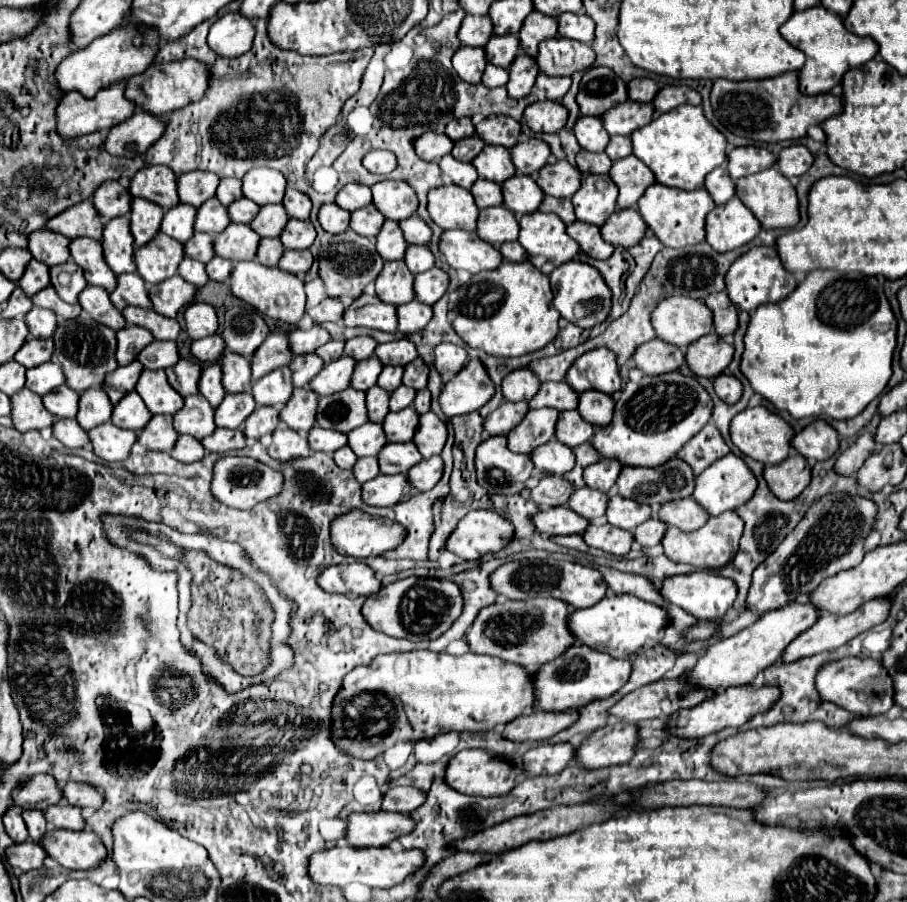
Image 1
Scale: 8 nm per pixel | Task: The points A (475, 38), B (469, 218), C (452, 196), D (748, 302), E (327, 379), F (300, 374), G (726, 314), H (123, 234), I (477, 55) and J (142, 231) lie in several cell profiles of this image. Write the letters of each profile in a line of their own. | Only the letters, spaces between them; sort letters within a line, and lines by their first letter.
A
B C
D
E
F
G
H
I
J

